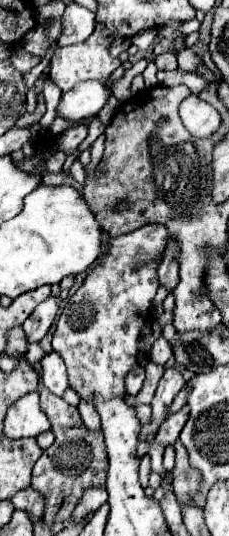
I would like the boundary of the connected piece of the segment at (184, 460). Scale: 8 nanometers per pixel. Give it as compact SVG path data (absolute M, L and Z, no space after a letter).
M176 440L174 444L174 450L176 450L176 466L172 470L172 486L174 486L174 492L176 492L176 498L180 504L188 504L188 500L198 492L198 484L200 484L200 474L198 470L194 470L188 462L188 454L186 454L186 448L182 446L180 440Z

